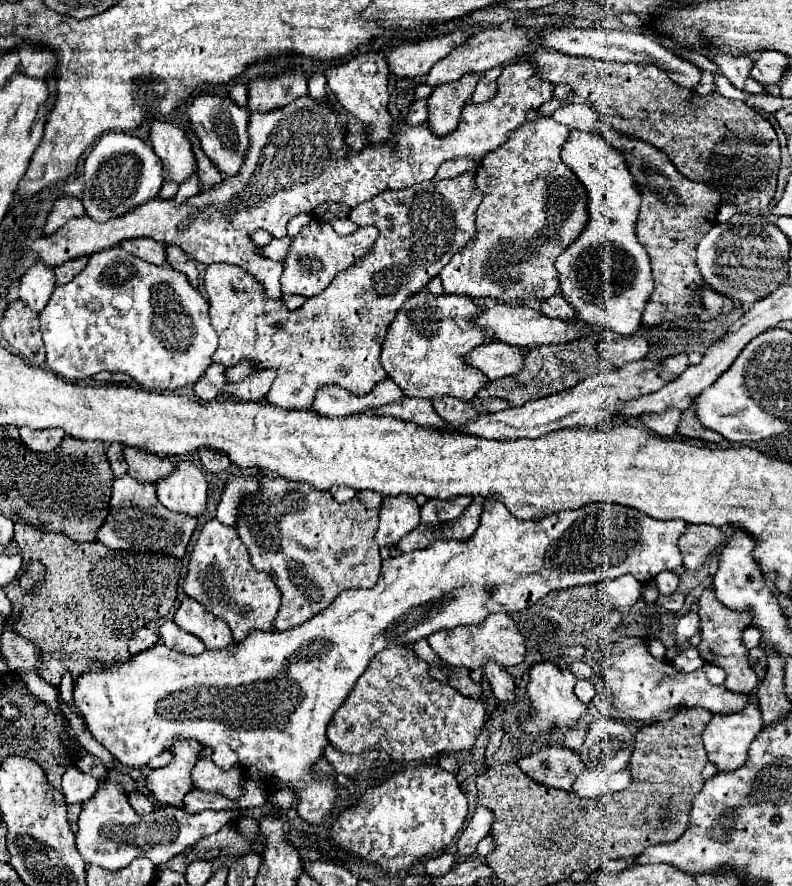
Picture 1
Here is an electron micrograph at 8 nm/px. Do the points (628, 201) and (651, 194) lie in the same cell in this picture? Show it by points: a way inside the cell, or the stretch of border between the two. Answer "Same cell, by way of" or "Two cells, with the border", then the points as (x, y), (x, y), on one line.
Two cells, with the border (616, 148), (623, 155), (623, 158), (626, 159), (628, 169), (634, 176), (641, 195), (641, 207), (635, 230), (638, 241), (642, 243), (648, 253)

